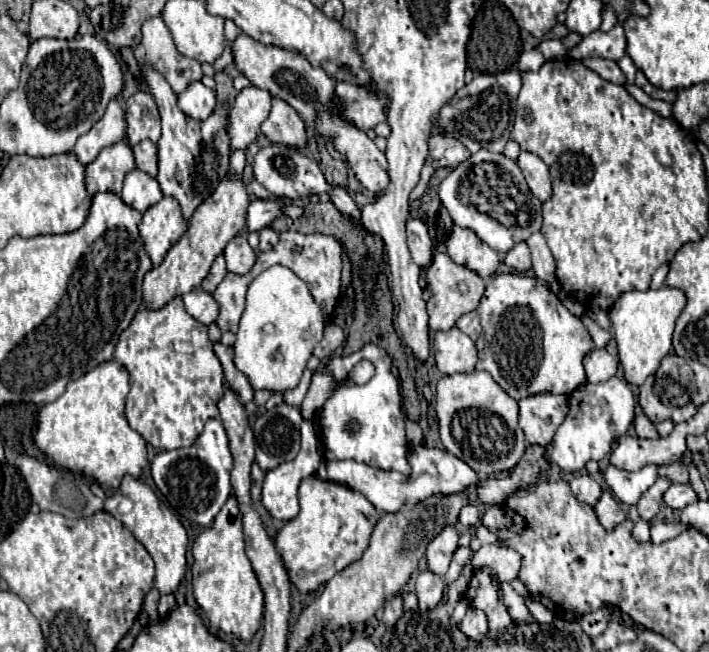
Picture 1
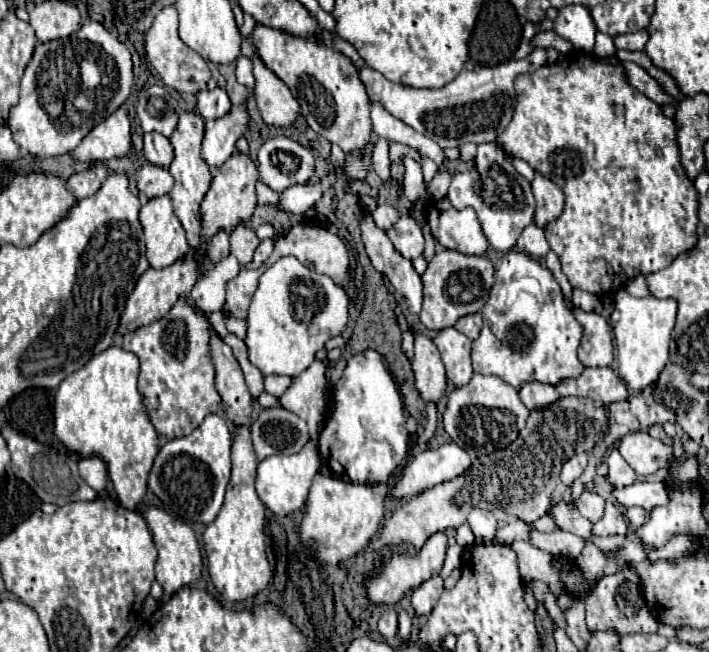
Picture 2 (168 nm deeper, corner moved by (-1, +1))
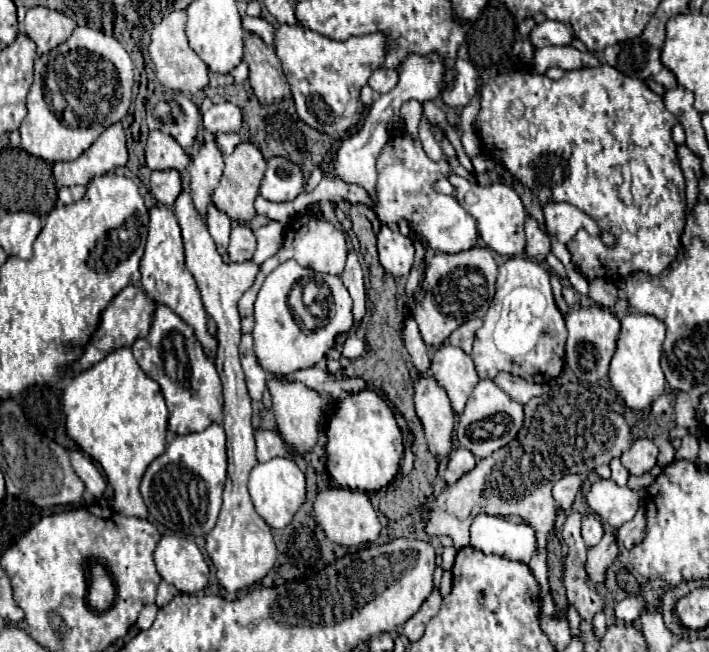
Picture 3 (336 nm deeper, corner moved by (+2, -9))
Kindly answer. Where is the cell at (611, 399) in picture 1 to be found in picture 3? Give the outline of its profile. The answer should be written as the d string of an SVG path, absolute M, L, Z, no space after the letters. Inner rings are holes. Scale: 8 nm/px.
M570 474L570 476L564 476L560 482L554 484L552 492L554 492L554 500L558 502L558 506L566 512L570 512L570 506L574 504L574 498L578 494L582 486L582 478L580 474Z

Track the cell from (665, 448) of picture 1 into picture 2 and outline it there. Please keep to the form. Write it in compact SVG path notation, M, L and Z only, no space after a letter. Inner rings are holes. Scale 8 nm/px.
M647 432L625 434L617 450L625 458L625 462L641 476L655 474L659 468L667 468L667 462L673 456L671 446L663 444L657 438L651 438Z

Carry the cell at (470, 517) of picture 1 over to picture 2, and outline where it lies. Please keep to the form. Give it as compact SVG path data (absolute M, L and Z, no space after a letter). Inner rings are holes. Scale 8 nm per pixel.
M473 508L467 518L467 524L471 526L475 538L481 538L483 542L493 542L495 534L497 534L497 520L491 512L481 510L481 508Z

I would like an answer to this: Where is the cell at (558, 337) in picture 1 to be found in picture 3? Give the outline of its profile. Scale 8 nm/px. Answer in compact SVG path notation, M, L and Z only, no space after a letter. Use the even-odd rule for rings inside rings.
M508 258L498 268L496 296L470 352L478 376L494 380L500 372L508 372L528 382L548 384L564 368L564 342L566 324L552 298L548 270L528 258Z

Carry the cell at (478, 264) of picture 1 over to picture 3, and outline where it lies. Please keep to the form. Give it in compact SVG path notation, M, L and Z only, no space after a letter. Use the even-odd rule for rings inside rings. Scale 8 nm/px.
M410 136L406 138L390 138L388 144L384 146L378 164L378 208L376 214L382 224L398 222L398 220L408 220L414 228L416 234L420 234L430 248L446 252L446 254L456 254L464 252L472 246L476 246L478 238L478 226L476 220L456 202L454 196L444 196L434 190L434 182L438 178L446 178L452 168L448 162L432 162L420 142L414 142Z

